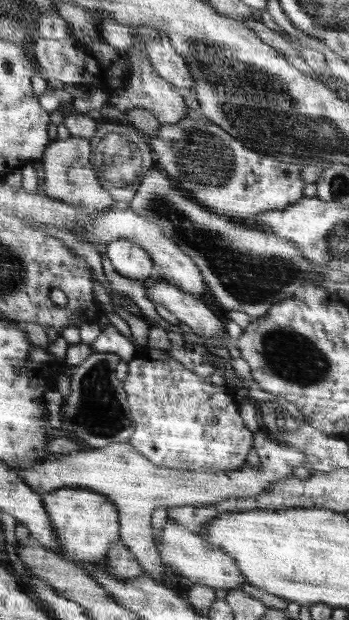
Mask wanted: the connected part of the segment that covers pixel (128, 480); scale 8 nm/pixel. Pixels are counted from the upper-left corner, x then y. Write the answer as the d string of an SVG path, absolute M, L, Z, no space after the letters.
M257 433L253 447L259 455L261 468L241 466L229 472L185 472L157 466L129 442L111 444L101 449L83 448L71 454L48 454L43 463L31 467L17 467L21 478L39 494L65 487L87 488L109 498L117 506L120 516L120 542L128 548L142 566L145 574L158 580L168 580L165 568L152 536L151 514L160 506L207 506L230 498L258 496L269 490L273 483L293 476L293 468L303 467L307 456L289 446L272 440L268 434Z

